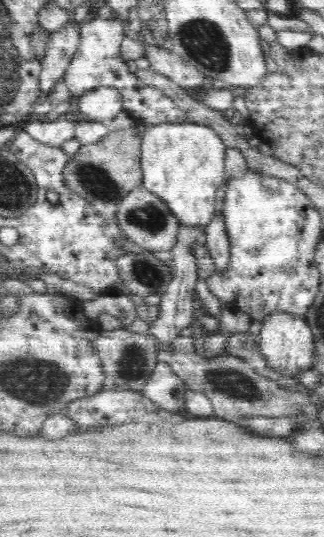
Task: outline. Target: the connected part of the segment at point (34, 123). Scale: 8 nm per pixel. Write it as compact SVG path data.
M61 117L53 122L31 119L31 123L27 124L23 130L40 143L61 147L66 140L75 138L74 122Z

